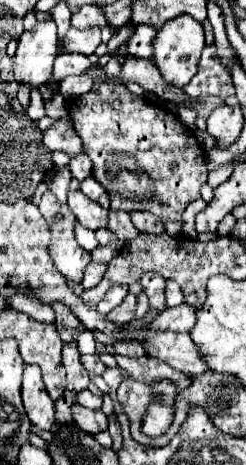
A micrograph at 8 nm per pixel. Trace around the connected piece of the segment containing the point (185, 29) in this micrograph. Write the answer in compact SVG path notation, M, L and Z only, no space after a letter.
M176 16L176 20L168 20L164 24L164 28L160 28L156 32L156 38L152 40L152 50L154 50L152 62L156 64L156 68L160 70L164 80L168 84L184 88L192 80L192 76L196 76L196 72L198 72L200 54L204 50L202 24L198 20L192 20L192 16Z

